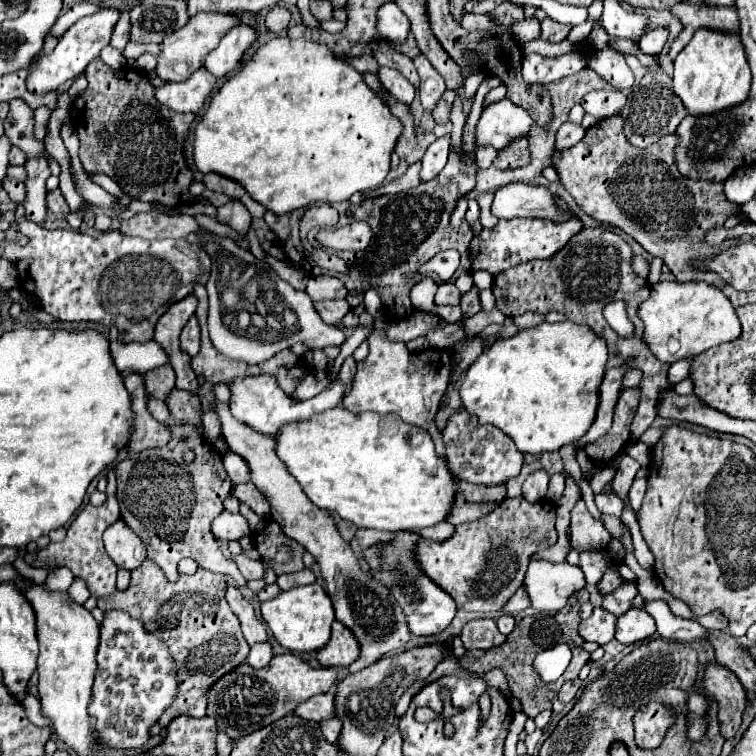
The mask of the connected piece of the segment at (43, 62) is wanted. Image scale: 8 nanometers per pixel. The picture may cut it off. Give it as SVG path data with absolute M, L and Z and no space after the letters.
M100 8L96 14L84 16L76 24L72 24L72 28L58 40L58 46L52 52L52 56L42 56L38 60L36 68L32 70L32 74L28 76L26 86L30 88L30 92L44 94L48 90L56 90L66 80L72 80L78 74L82 74L84 68L92 60L96 60L100 56L102 48L110 44L110 36L112 36L112 30L114 30L118 18L120 18L120 10L118 8Z

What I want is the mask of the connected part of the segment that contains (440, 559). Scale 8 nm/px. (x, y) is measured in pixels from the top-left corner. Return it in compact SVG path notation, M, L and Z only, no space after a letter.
M504 498L502 504L482 520L456 526L454 536L448 538L446 542L438 544L434 540L422 538L422 544L416 546L416 558L420 560L424 572L456 600L458 610L496 618L504 608L504 604L510 600L510 596L514 596L514 592L524 582L524 574L526 574L524 558L530 558L532 554L556 544L554 524L556 524L556 508L552 502L544 500L538 504L528 504L524 498Z

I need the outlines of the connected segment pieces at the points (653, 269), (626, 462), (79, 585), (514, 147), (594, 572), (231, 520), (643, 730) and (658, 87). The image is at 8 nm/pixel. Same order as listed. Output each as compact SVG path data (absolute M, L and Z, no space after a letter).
M655 257L650 263L650 271L648 275L648 282L650 285L654 285L659 282L660 276L662 274L662 259Z
M624 456L624 458L622 458L622 462L620 462L618 470L616 470L616 476L614 476L614 480L612 480L614 492L616 492L620 498L624 498L624 496L628 494L628 488L630 488L630 484L632 484L632 480L634 480L638 468L640 468L640 464L638 464L636 460L632 460L630 456Z
M74 580L72 586L68 588L68 596L72 596L72 600L76 600L76 604L84 604L90 598L90 592L86 588L86 584L82 580Z
M516 138L510 144L506 144L502 150L498 150L498 156L494 160L494 168L506 170L506 168L520 168L530 164L530 150L528 150L528 138Z
M587 550L580 553L580 565L587 585L595 585L613 563L605 551Z
M222 512L216 520L212 520L212 534L218 542L222 542L222 540L230 542L230 540L240 540L252 532L250 532L250 526L242 514Z
M646 704L634 716L636 744L640 748L656 748L672 722L674 716L666 704Z
M658 70L658 72L646 72L642 82L636 88L632 88L626 106L620 110L620 116L624 120L626 140L636 148L648 148L662 136L674 134L686 112L684 106L680 104L680 98L672 92L672 78L666 72Z

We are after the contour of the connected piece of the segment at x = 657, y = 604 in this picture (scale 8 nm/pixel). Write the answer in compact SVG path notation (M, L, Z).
M646 600L642 608L656 620L658 634L668 640L678 640L686 644L706 642L710 640L710 630L700 626L694 620L686 620L680 616L674 616L664 600Z

